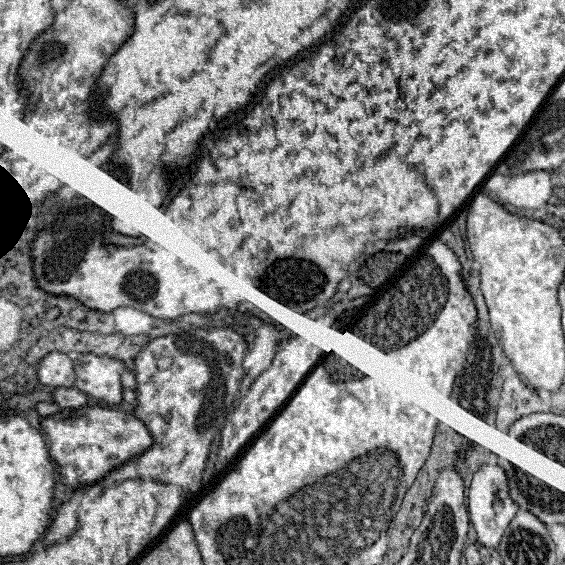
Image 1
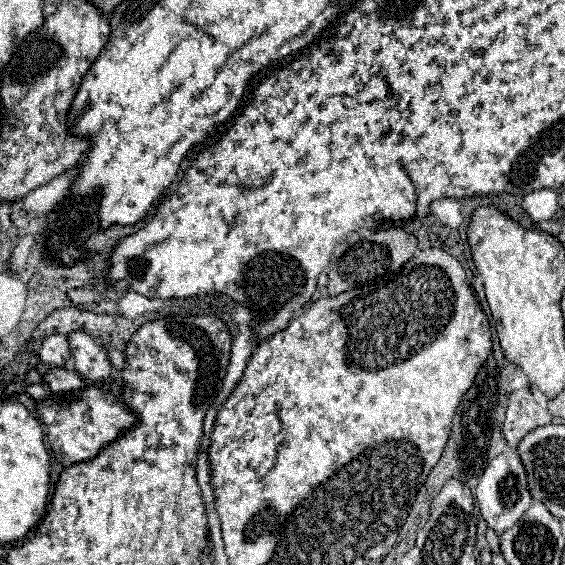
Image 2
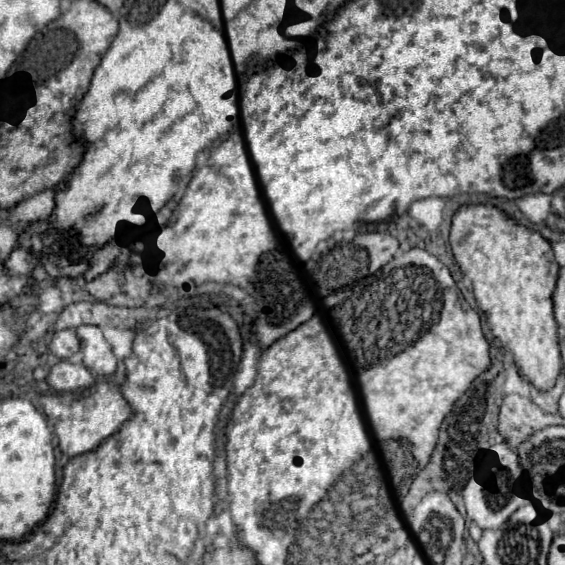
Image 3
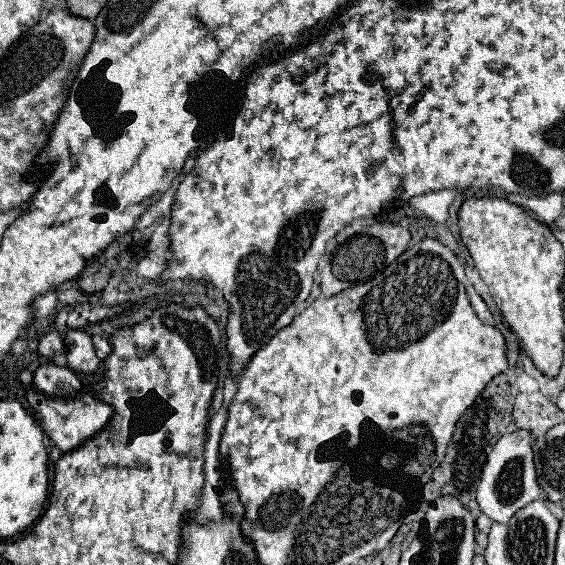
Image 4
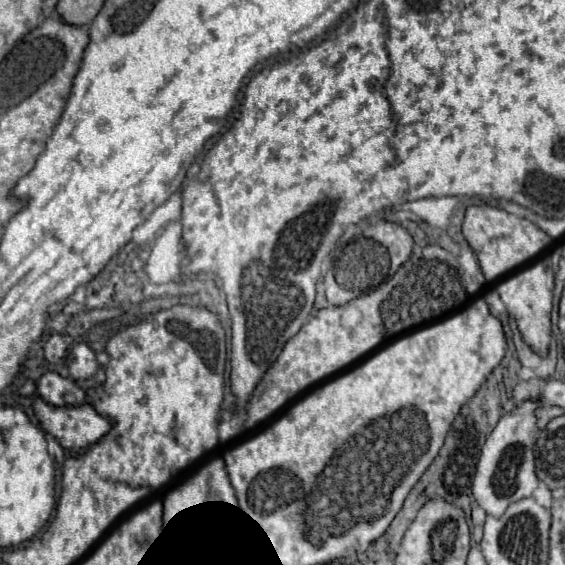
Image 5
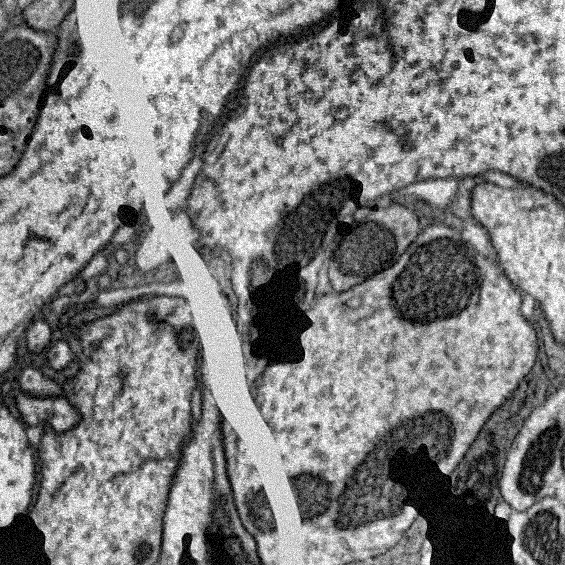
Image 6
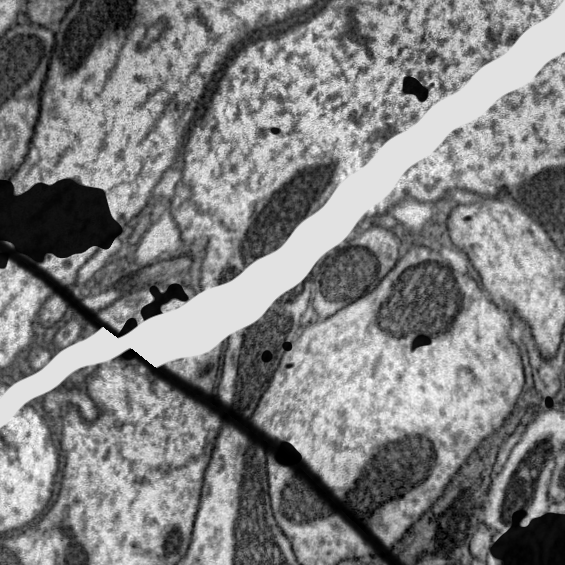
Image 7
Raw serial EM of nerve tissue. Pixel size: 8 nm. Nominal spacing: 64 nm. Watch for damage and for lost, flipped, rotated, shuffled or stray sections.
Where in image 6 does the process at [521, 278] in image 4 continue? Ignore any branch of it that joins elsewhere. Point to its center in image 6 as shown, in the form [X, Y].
[543, 252]

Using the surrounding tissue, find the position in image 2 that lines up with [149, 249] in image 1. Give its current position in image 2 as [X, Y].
[147, 233]

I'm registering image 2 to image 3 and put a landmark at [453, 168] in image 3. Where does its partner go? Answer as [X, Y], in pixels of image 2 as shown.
[463, 165]

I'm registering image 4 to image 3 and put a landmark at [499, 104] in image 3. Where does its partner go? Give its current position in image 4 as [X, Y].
[505, 102]

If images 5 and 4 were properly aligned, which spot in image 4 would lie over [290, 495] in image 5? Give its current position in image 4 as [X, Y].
[300, 509]

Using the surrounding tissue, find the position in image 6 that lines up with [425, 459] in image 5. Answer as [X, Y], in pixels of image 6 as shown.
[449, 462]

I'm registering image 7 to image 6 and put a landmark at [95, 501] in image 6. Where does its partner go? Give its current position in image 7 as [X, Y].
[124, 498]

